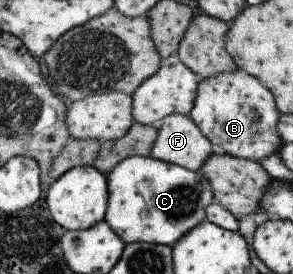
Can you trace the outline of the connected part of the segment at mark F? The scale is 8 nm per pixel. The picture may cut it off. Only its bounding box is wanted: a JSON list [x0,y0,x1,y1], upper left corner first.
[150,115,213,172]

